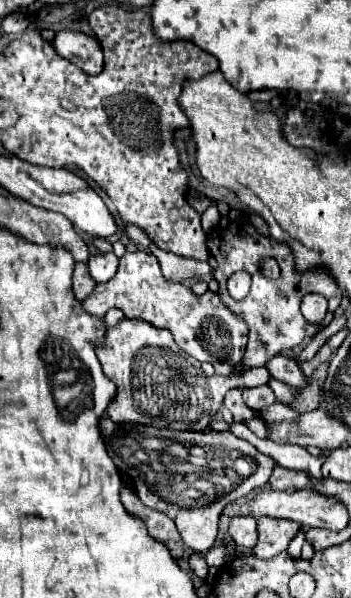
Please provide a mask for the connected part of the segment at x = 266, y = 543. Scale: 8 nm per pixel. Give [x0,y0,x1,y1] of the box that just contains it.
[251,518,299,558]

